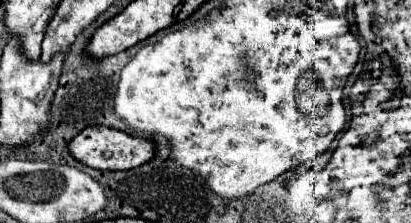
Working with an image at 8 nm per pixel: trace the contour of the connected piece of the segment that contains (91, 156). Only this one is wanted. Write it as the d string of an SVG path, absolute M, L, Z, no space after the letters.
M106 125L86 127L70 143L70 153L78 161L82 161L84 165L94 167L94 169L110 169L110 171L122 171L122 169L140 167L140 165L148 163L150 159L154 159L154 151L156 151L156 145L150 139L132 137L132 135L124 133L124 131L118 131L118 129L112 129L112 127L106 127Z

